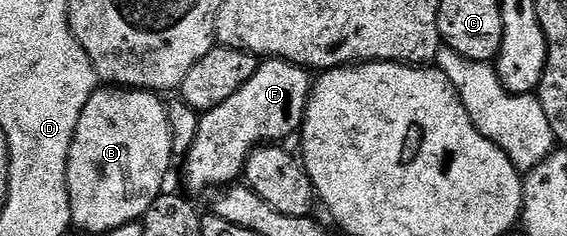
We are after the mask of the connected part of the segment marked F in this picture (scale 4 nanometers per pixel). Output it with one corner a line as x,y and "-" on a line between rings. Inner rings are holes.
283,59
259,62
252,81
244,89
236,89
224,105
205,112
199,118
196,141
188,149
188,157
181,164
185,190
210,191
213,187
225,189
243,178
246,162
254,148
286,141
301,128
310,100
312,75
305,67
297,67

